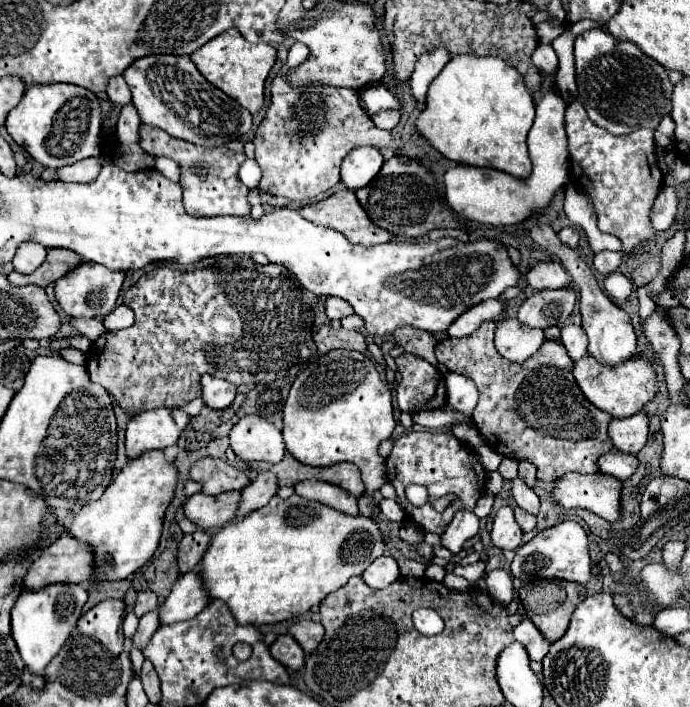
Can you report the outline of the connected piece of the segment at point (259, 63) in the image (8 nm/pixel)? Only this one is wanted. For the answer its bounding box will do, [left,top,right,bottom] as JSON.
[191,28,275,114]

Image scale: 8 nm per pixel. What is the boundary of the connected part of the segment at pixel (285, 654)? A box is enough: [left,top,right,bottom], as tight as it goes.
[271,634,305,670]

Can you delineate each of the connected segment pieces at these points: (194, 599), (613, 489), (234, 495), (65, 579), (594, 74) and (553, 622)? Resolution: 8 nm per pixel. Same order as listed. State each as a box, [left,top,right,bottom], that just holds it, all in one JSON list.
[[159,572,209,622],[551,472,621,522],[183,492,241,530],[23,534,93,590],[575,28,673,134],[517,580,585,642]]

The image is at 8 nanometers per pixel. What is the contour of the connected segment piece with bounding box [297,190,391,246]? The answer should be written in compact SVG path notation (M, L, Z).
M339 190L321 202L299 208L297 212L317 226L339 230L353 244L375 246L391 240L391 234L387 230L377 228L367 218L353 190Z

